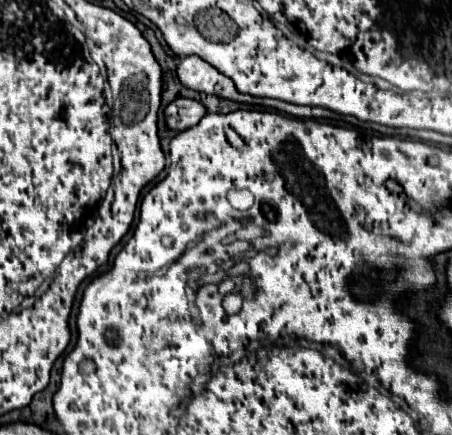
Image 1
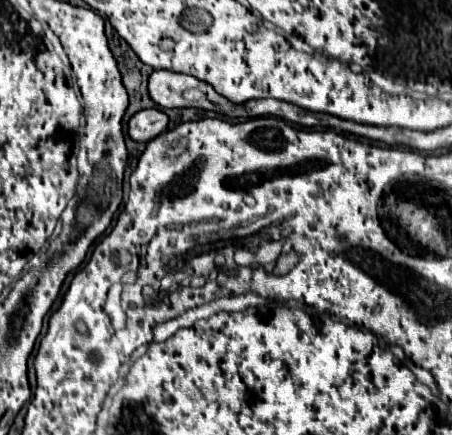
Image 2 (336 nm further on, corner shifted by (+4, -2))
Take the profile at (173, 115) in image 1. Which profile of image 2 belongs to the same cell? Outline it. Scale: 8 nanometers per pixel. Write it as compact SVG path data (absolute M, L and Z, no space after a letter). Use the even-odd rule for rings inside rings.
M156 108L140 110L128 120L128 136L134 142L150 142L168 126L168 116Z

